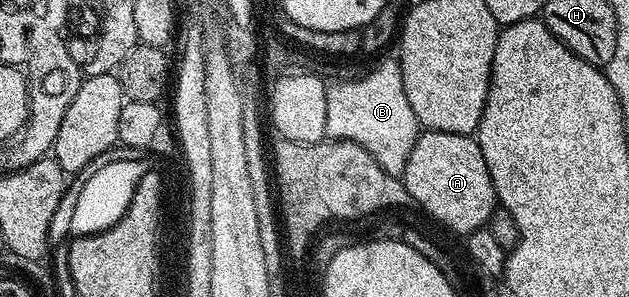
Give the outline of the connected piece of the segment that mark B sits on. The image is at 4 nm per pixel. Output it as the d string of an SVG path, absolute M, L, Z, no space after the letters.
M397 61L382 62L366 75L338 80L326 91L328 120L326 133L331 139L354 142L366 150L384 168L384 172L401 175L408 156L416 144L420 127L408 96L404 96L402 69Z

